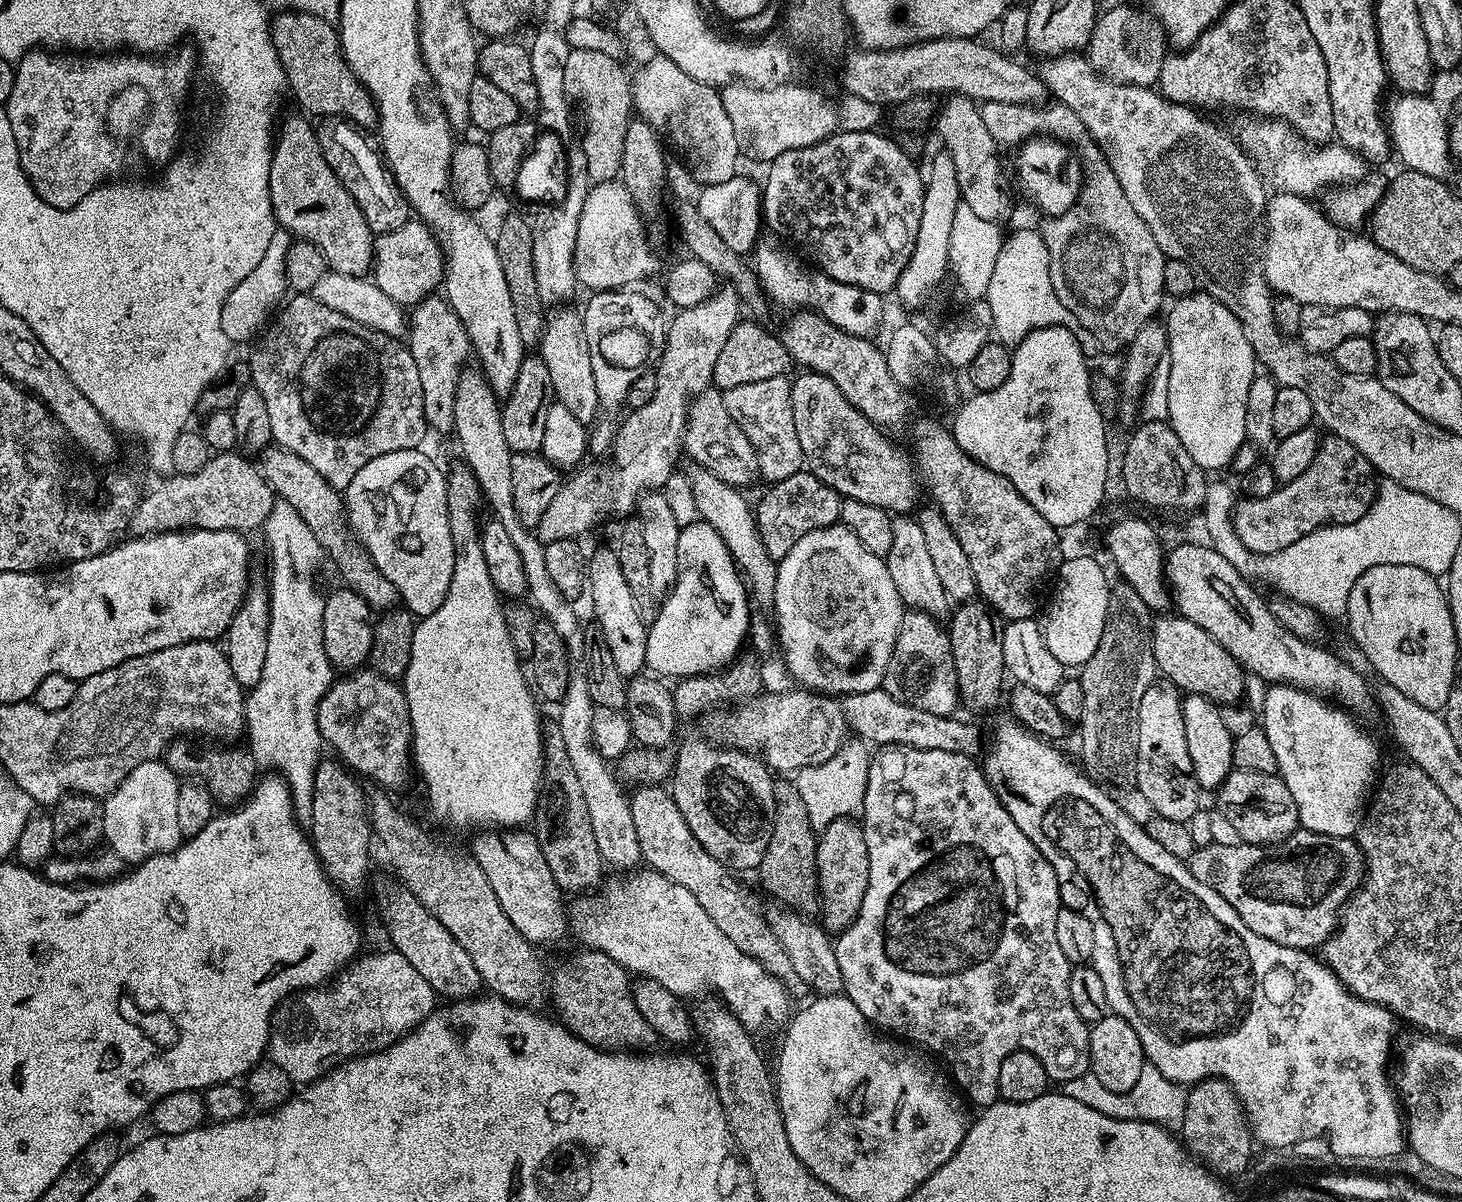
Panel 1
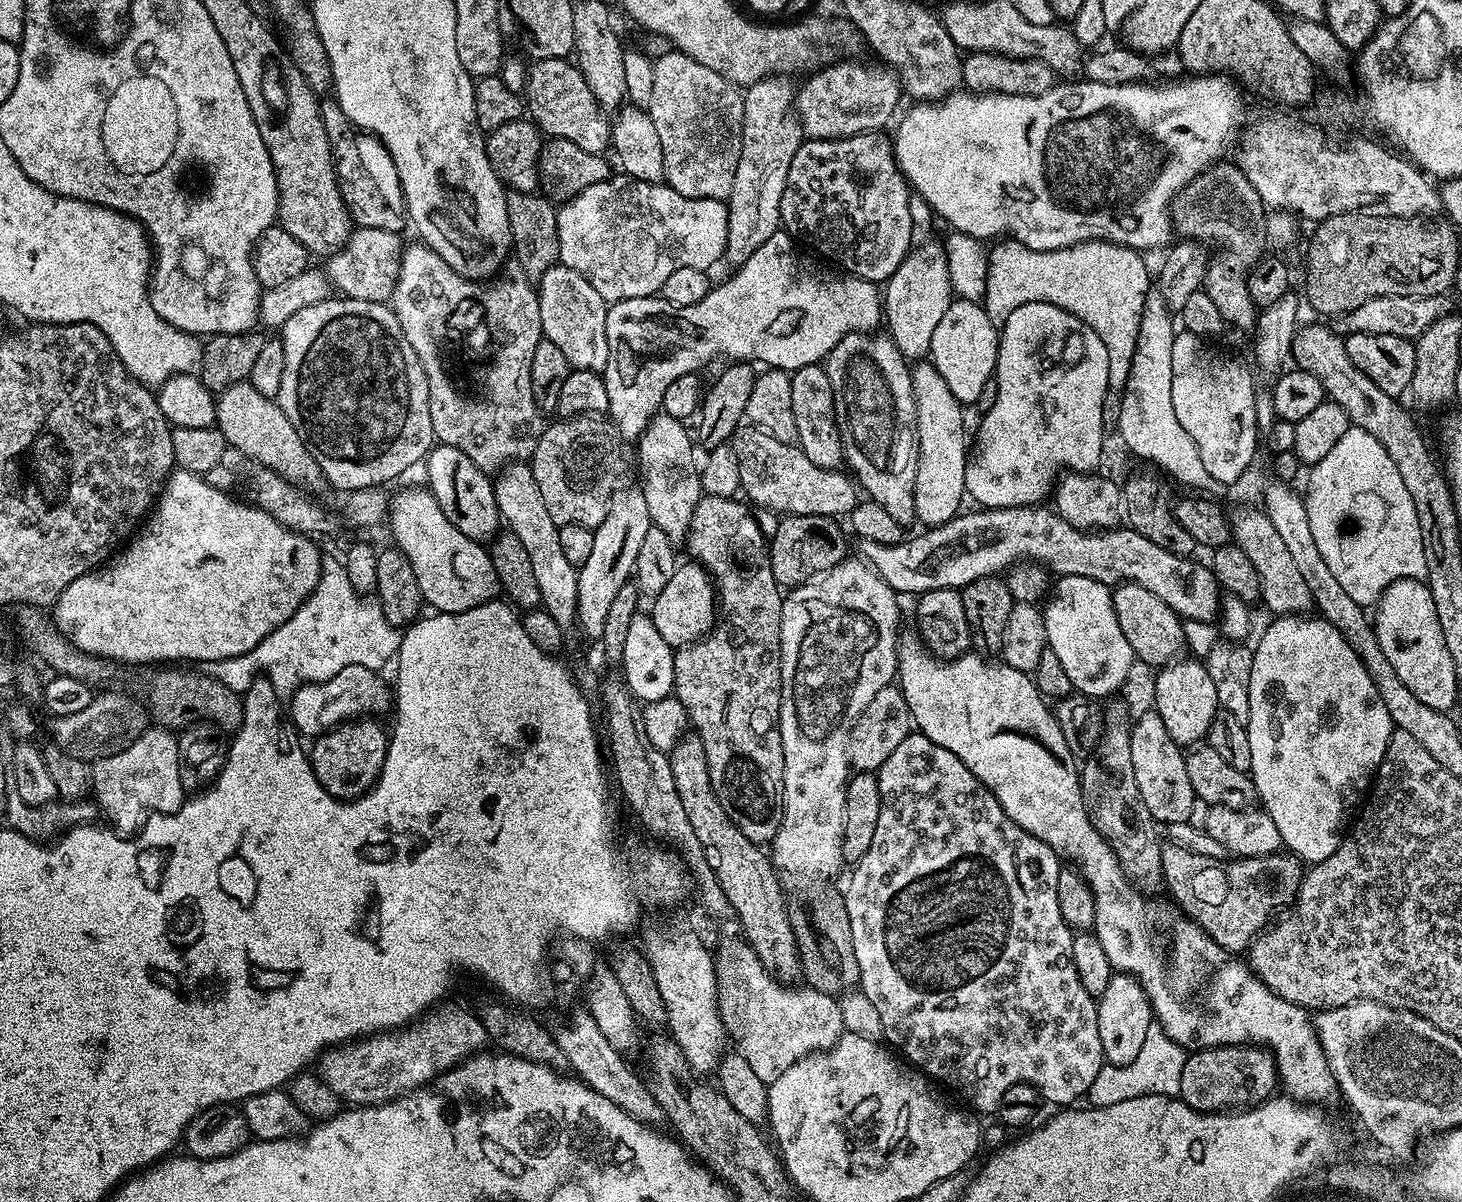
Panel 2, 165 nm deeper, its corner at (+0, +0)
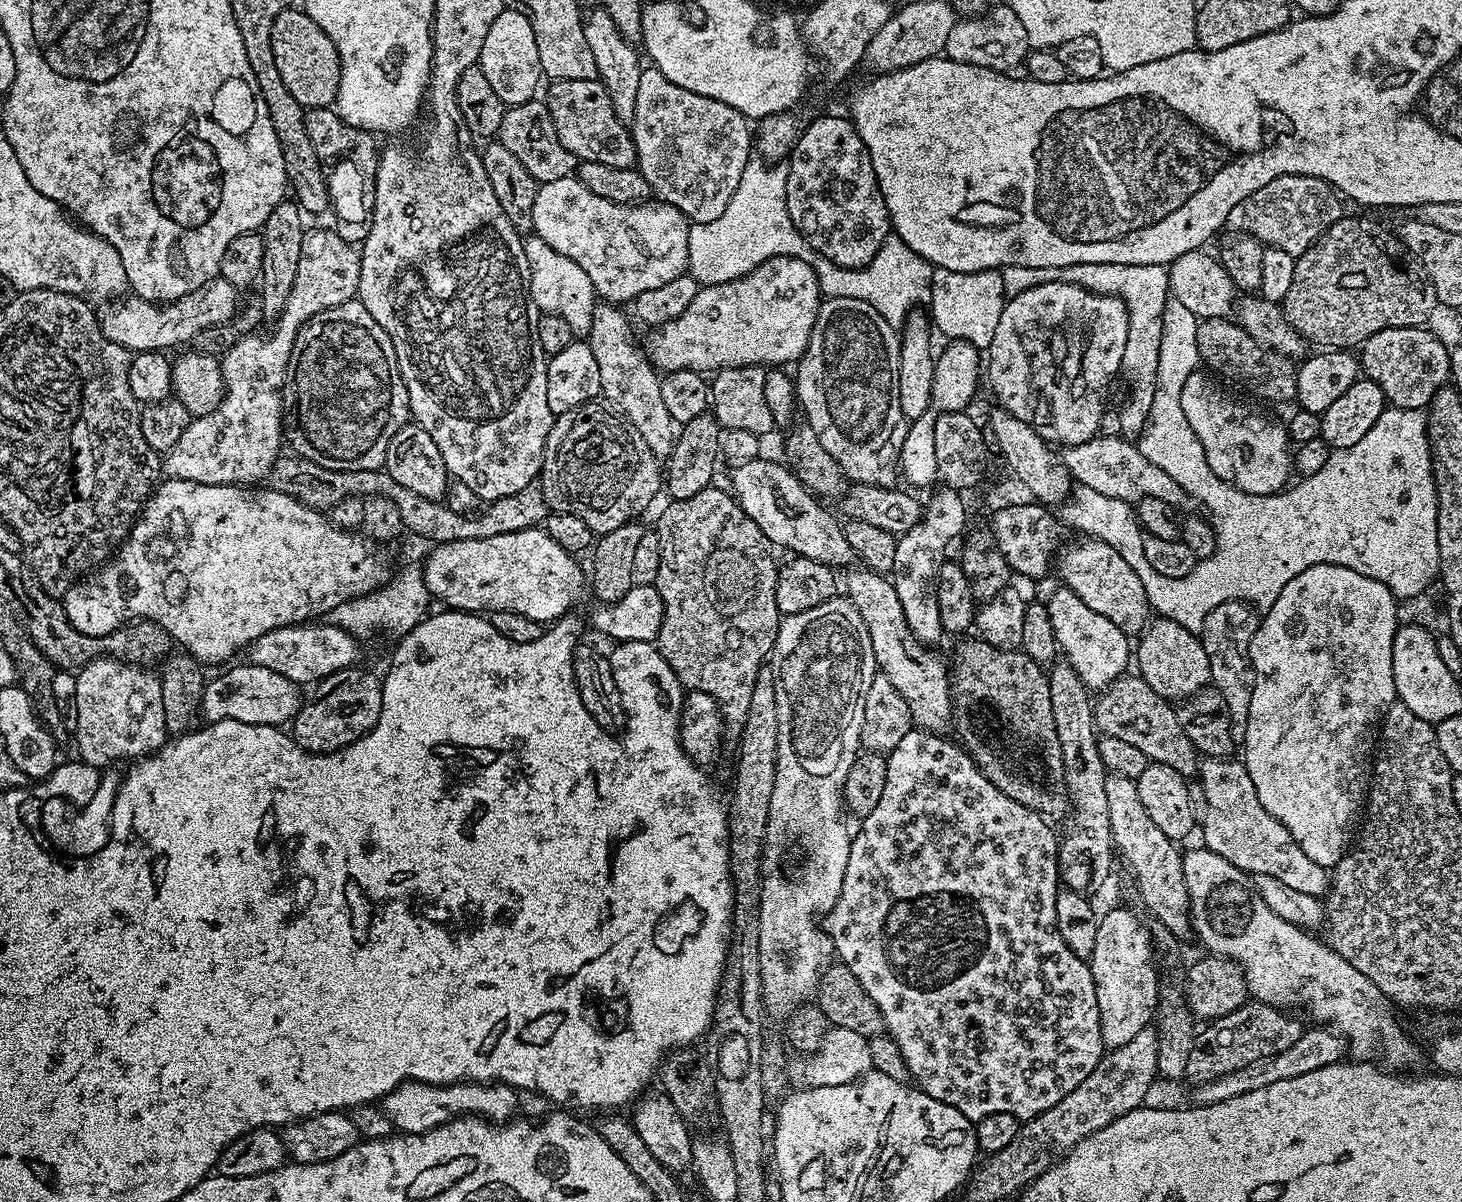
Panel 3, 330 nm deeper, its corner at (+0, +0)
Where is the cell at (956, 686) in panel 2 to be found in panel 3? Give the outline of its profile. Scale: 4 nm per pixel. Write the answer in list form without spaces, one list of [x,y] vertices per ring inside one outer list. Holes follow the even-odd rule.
[[[859,571],[847,573],[846,596],[858,610],[870,634],[879,675],[888,679],[890,686],[905,699],[912,723],[917,729],[943,733],[943,728],[950,724],[950,668],[945,657],[943,660],[942,657],[935,656],[932,650],[913,636],[906,622],[906,614],[902,614],[902,606],[891,579],[877,572]]]

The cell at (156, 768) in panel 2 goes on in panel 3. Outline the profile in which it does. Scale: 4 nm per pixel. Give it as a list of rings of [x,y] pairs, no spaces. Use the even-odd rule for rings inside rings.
[[[102,656],[84,665],[75,673],[75,677],[78,726],[74,730],[74,736],[76,748],[80,751],[79,759],[83,763],[93,764],[96,768],[104,770],[107,769],[107,764],[112,764],[115,760],[132,762],[143,758],[161,748],[169,739],[166,714],[163,712],[162,686],[155,671],[138,664],[130,664],[127,660]]]

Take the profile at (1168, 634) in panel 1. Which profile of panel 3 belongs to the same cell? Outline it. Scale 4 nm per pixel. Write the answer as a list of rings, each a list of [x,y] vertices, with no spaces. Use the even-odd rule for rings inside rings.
[[[1080,538],[1077,544],[1067,548],[1068,545],[1058,560],[1060,576],[1064,579],[1061,580],[1063,587],[1078,594],[1078,598],[1082,598],[1090,610],[1110,618],[1110,622],[1114,622],[1114,626],[1118,626],[1118,630],[1122,630],[1129,638],[1139,637],[1150,623],[1150,609],[1146,590],[1138,574],[1134,574],[1134,569],[1126,563],[1126,558],[1122,558],[1113,546],[1097,538]]]

